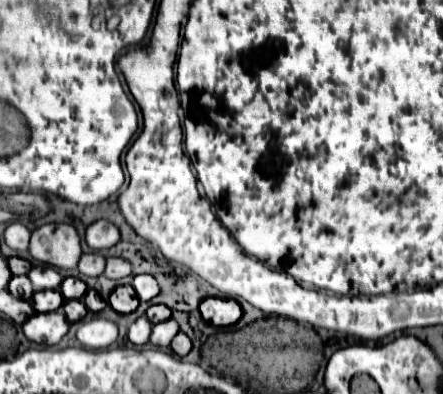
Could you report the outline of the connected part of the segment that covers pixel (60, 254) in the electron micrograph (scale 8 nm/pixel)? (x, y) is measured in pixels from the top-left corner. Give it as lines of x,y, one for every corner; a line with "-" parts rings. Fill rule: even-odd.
41,225
31,235
29,253
35,261
57,269
75,269
81,257
81,239
73,225

